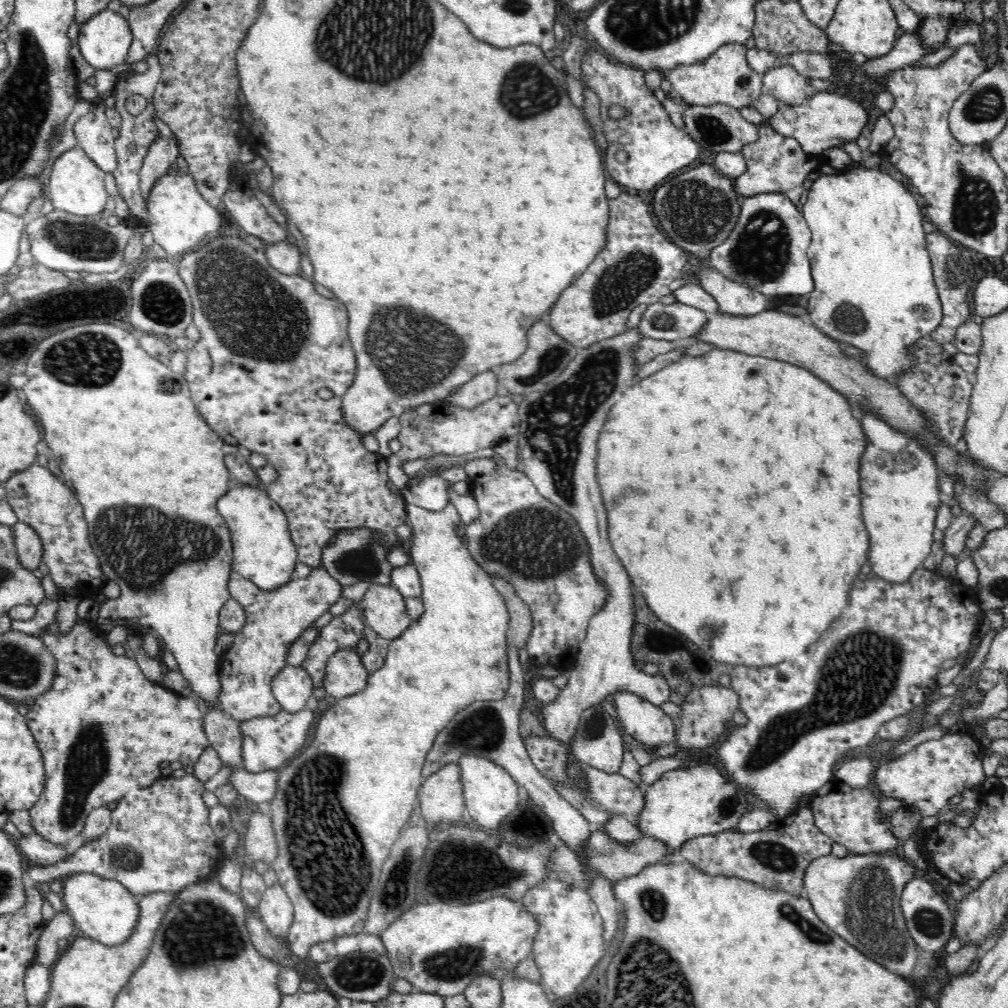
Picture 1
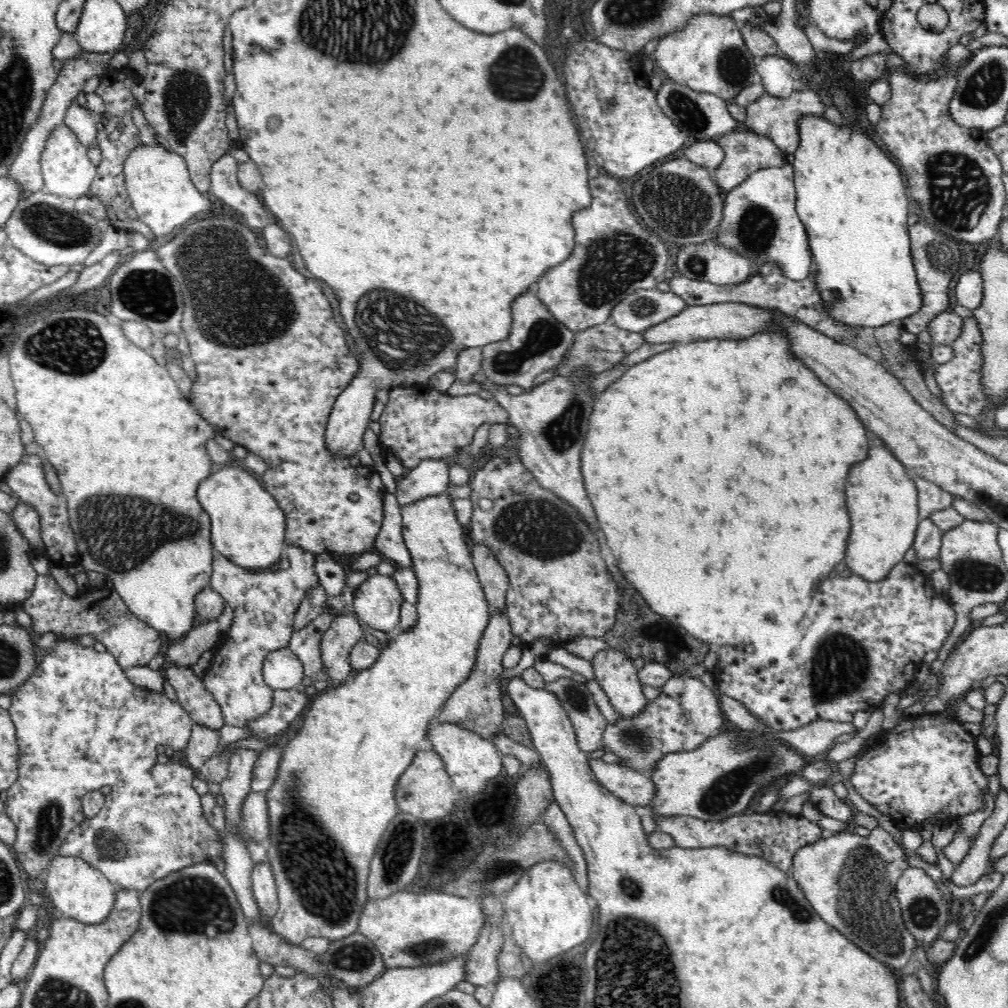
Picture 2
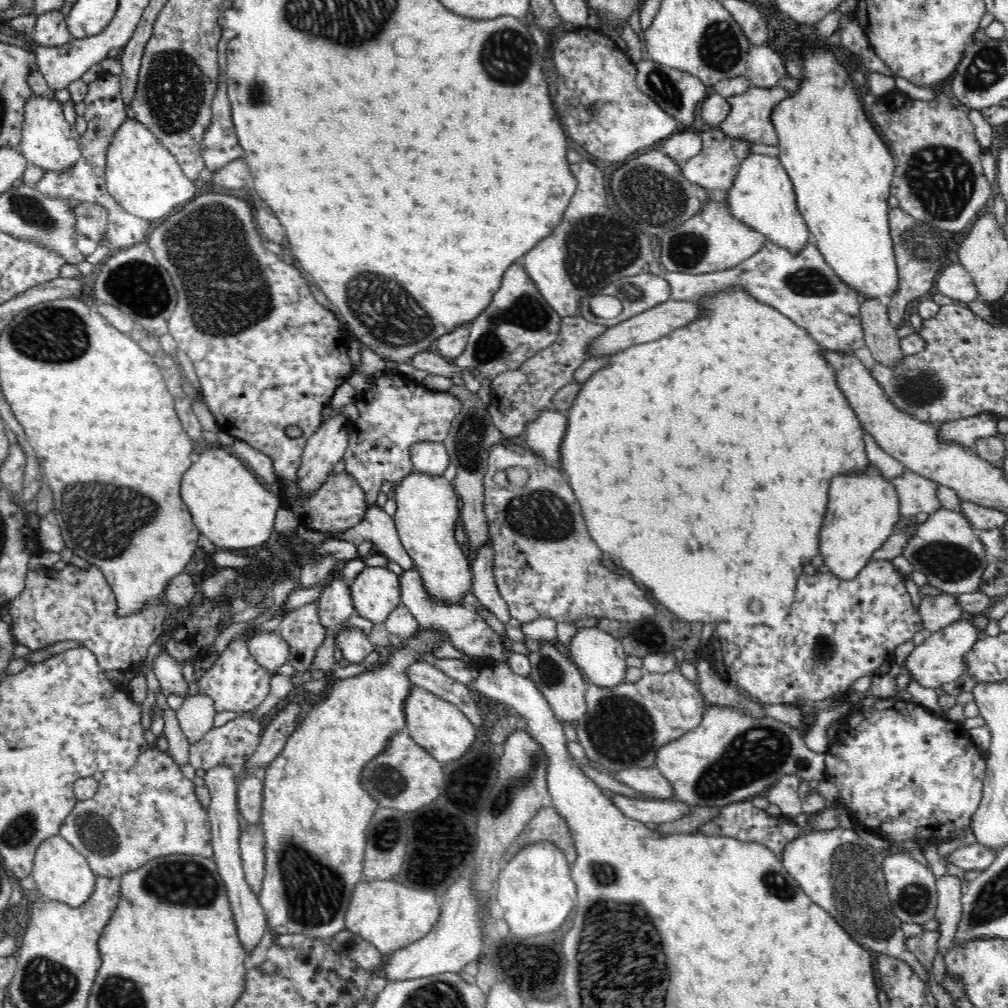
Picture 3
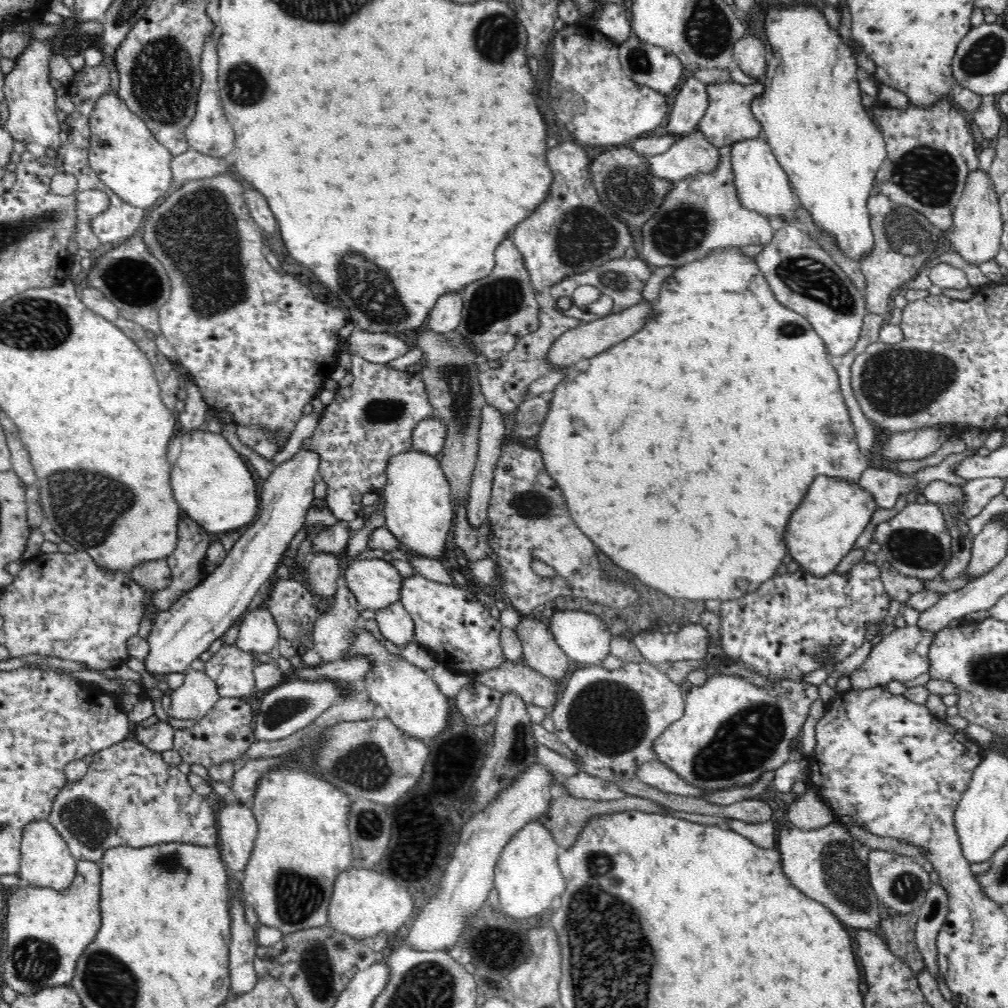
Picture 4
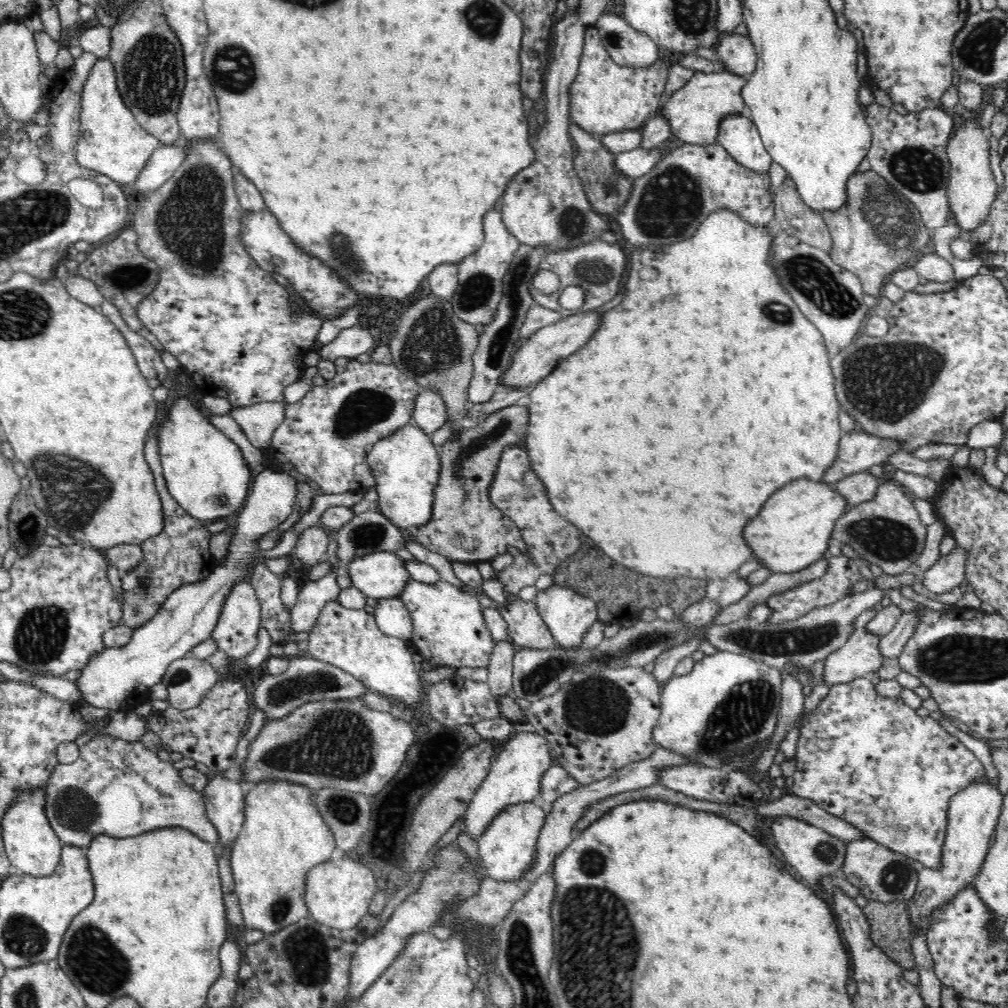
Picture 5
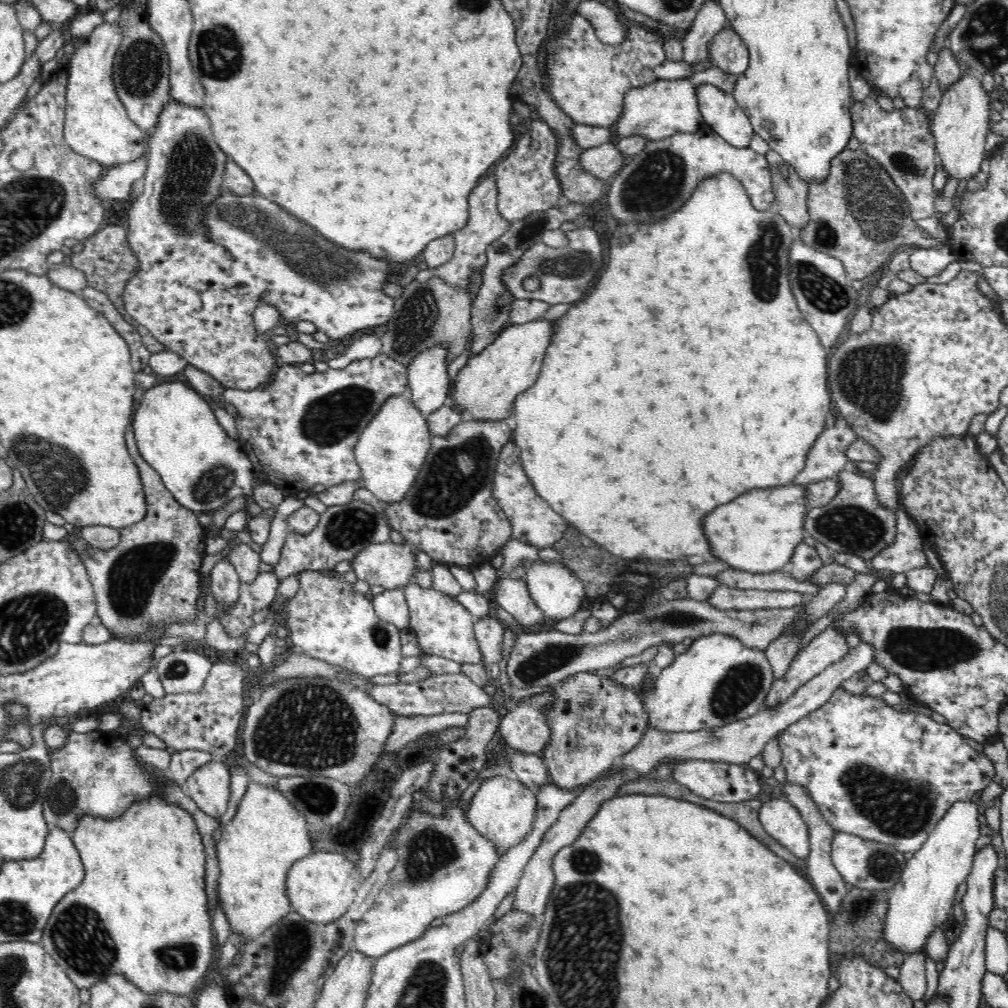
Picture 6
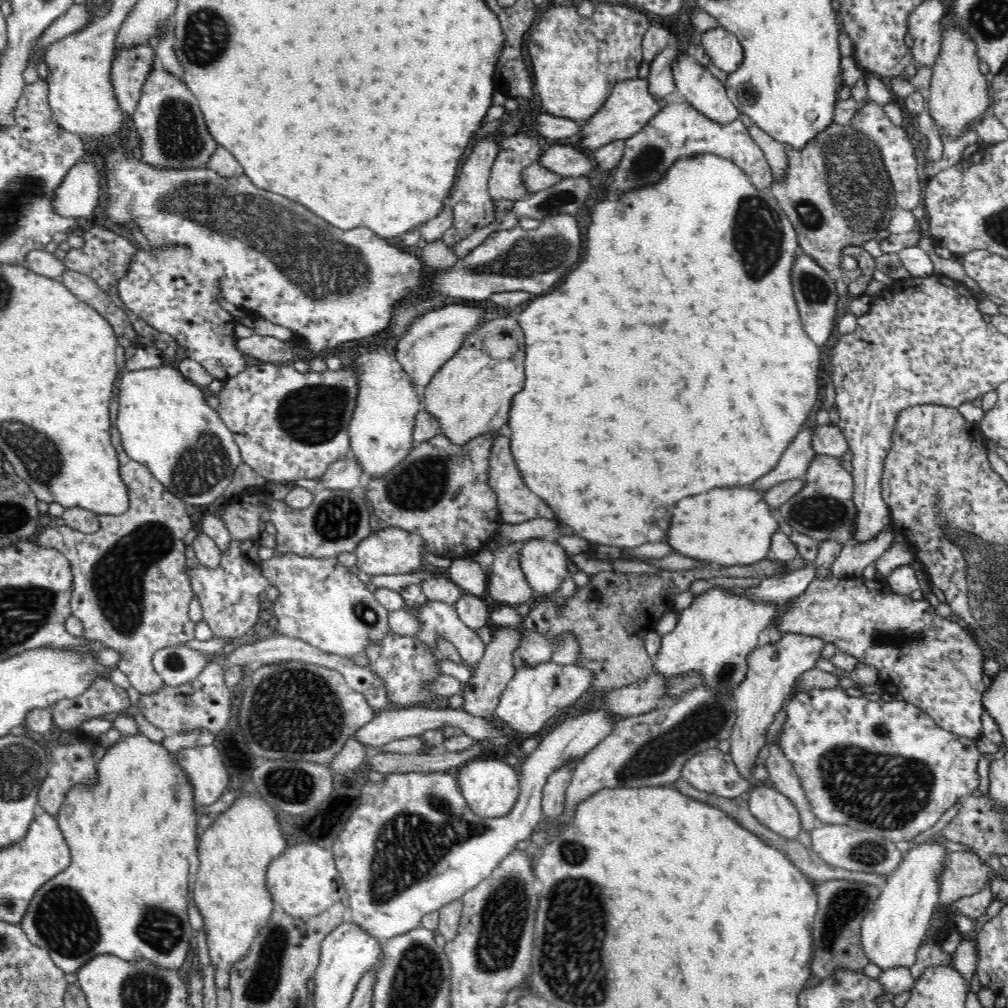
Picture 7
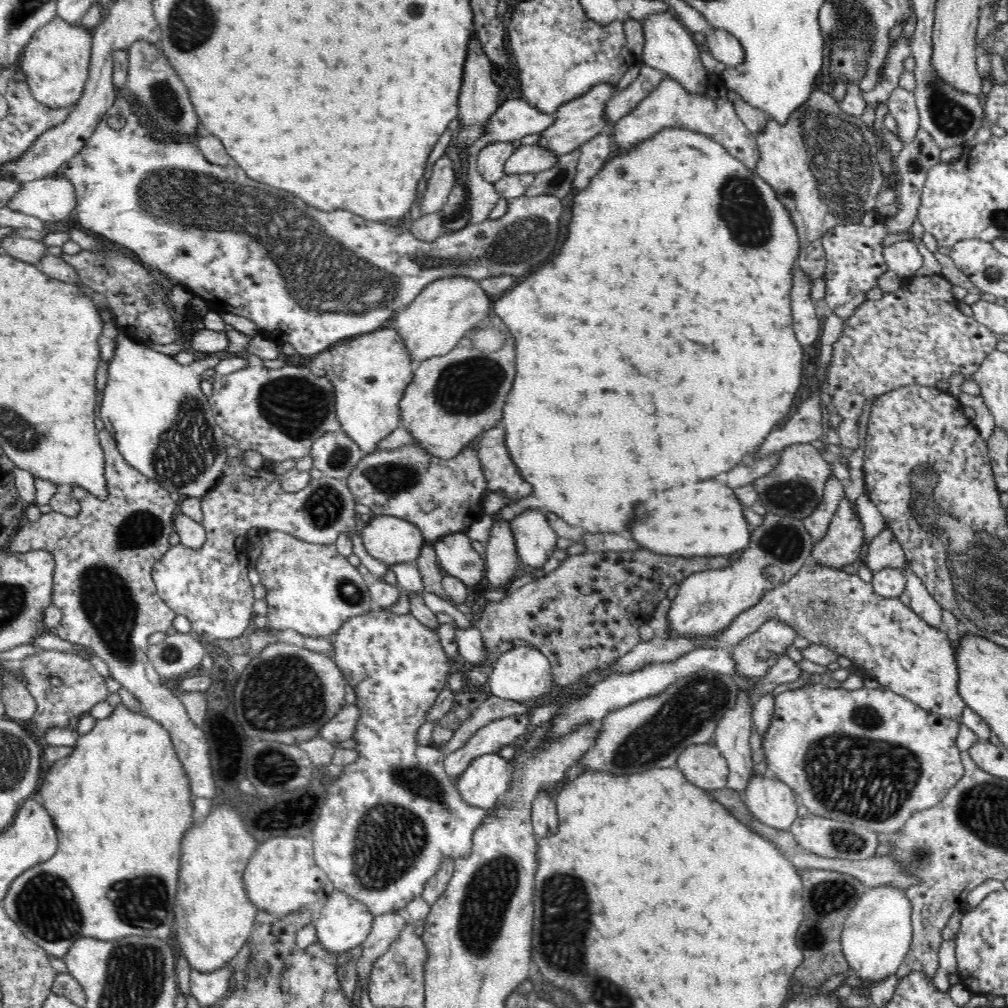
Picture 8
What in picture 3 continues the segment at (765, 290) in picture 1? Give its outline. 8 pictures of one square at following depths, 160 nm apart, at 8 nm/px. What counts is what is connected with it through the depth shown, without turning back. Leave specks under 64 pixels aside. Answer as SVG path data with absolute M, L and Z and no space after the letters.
M755 153L748 156L738 166L738 174L725 195L729 213L738 222L764 234L766 241L798 254L811 238L806 221L798 210L791 178L778 158Z

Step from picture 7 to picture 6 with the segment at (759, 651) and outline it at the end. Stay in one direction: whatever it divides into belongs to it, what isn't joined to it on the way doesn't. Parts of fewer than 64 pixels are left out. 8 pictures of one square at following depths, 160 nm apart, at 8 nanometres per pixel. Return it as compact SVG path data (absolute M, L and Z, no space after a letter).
M825 629L819 636L812 639L802 652L799 650L796 652L788 672L782 678L774 676L772 688L766 694L764 706L773 707L788 700L798 688L802 688L808 680L818 676L830 664L844 658L850 650L846 638Z

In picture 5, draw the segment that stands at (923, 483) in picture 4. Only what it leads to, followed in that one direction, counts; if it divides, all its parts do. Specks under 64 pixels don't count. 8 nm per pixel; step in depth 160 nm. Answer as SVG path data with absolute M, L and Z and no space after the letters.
M864 471L845 476L836 484L832 484L832 487L838 494L844 496L847 504L856 507L856 504L872 501L881 483L870 471Z

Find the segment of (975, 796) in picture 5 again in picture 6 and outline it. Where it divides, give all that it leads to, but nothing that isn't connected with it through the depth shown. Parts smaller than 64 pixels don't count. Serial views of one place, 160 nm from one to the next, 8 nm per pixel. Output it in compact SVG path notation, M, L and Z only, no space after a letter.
M972 800L955 803L934 826L934 830L930 832L930 837L915 852L914 857L907 861L899 882L888 891L888 908L881 923L881 936L886 944L890 945L890 948L894 948L895 952L908 954L922 950L930 934L937 929L937 926L944 923L952 913L958 886L962 882L967 882L977 854L976 842L981 835L978 832L978 814L980 814L978 805Z

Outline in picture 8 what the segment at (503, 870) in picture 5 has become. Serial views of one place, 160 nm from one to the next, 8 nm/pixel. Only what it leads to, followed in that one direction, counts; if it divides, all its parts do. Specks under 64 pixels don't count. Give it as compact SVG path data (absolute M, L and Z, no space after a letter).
M494 753L476 756L456 778L456 786L470 806L491 807L507 788L506 759Z

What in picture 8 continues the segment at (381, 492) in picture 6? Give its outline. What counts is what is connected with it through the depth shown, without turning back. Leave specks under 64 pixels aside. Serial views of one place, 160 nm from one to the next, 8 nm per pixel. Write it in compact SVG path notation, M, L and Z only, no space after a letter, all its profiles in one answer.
M385 324L378 330L358 334L352 340L341 340L328 352L314 358L314 368L326 370L334 384L336 417L341 430L358 444L365 454L377 452L376 446L399 428L398 406L403 392L413 380L414 362L397 330Z

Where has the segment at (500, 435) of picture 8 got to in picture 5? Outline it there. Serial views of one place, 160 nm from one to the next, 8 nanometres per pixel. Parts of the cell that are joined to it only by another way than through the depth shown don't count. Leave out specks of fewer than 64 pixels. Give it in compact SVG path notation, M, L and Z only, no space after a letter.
M516 446L502 449L489 493L494 507L498 507L498 510L512 519L522 533L525 549L522 551L520 548L508 547L507 552L512 555L513 563L497 575L503 584L505 594L519 596L524 586L534 586L542 574L554 575L556 568L564 560L568 560L572 554L578 552L582 532L552 508L542 481L535 476L534 469L531 468L526 449Z

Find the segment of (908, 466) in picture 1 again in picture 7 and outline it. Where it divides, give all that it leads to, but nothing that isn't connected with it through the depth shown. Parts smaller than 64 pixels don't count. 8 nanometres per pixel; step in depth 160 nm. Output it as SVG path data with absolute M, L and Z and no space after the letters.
M750 486L718 488L706 494L686 498L672 508L674 520L668 532L668 542L676 548L686 563L717 564L721 566L750 566L768 558L778 521L765 504L764 491Z

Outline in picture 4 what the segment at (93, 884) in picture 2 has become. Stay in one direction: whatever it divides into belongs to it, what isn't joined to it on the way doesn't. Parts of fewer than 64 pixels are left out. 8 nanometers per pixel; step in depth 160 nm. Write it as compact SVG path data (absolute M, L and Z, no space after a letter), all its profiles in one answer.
M34 820L26 824L22 832L20 873L24 884L32 887L66 891L77 876L77 862L70 853L63 836L48 820Z

